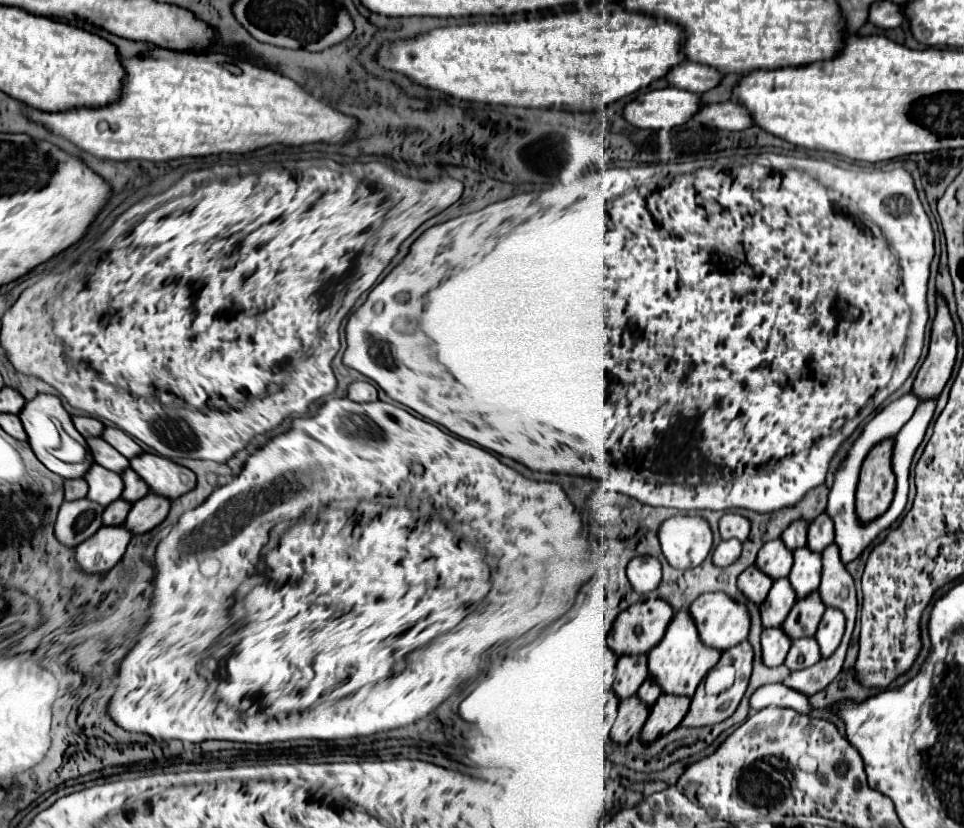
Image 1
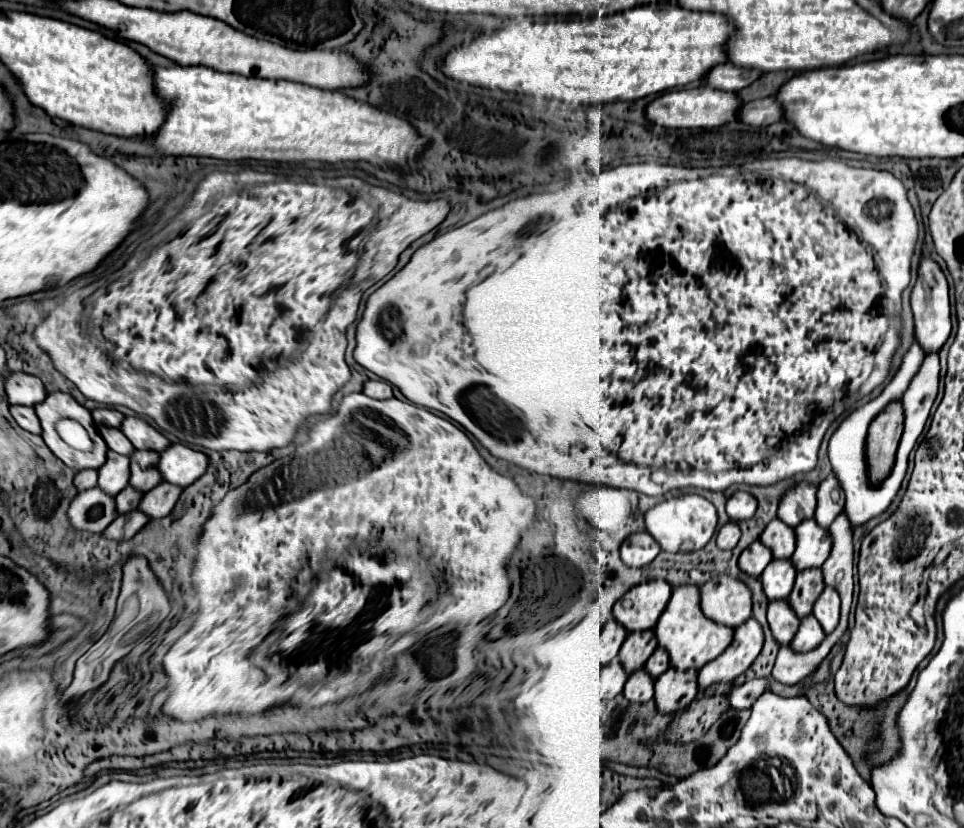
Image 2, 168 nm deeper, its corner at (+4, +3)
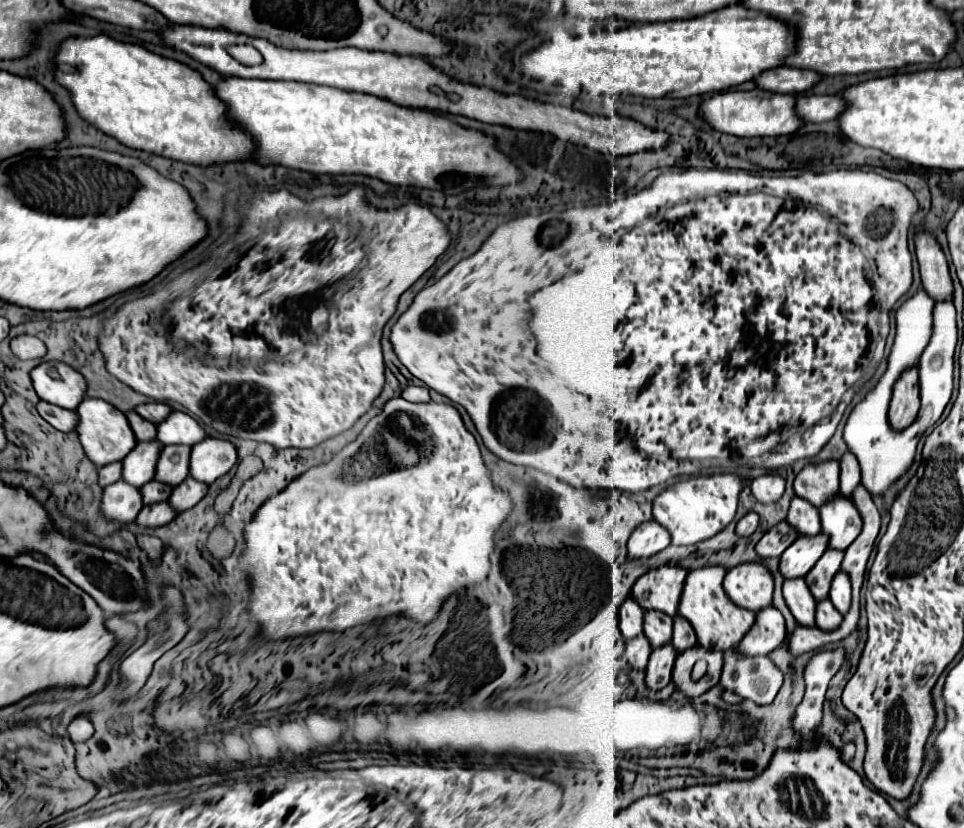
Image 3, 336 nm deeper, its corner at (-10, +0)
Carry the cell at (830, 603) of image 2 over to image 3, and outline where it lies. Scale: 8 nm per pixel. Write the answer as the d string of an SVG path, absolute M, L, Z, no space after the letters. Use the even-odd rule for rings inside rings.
M839 571L833 581L831 581L831 591L829 591L829 599L833 601L833 605L845 615L849 605L851 605L851 583L845 571Z

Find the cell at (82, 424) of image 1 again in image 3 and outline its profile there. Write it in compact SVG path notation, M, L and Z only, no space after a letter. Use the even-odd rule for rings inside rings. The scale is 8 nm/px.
M145 403L145 405L139 405L135 411L139 411L141 417L145 417L145 419L161 423L163 417L167 417L171 413L171 407L167 403Z

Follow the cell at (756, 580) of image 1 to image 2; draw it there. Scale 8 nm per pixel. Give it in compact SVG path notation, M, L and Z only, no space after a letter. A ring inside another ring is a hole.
M757 540L753 542L753 546L749 546L747 550L743 550L741 558L739 558L739 568L741 572L753 576L753 578L759 578L761 572L765 570L765 566L773 560L771 552Z

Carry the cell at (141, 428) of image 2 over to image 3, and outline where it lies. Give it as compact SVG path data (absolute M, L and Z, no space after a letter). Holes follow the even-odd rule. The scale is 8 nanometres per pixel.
M173 411L157 425L157 439L163 445L195 445L205 439L205 429L191 415Z

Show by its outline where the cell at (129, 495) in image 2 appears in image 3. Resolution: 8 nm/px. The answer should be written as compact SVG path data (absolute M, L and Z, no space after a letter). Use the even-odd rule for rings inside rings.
M149 481L147 485L141 487L143 503L145 505L153 505L153 503L159 503L159 501L167 501L169 495L171 495L171 491L173 491L171 485L163 485L159 481Z

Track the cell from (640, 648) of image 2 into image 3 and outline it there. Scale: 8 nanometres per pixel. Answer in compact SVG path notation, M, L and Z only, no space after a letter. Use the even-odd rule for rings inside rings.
M645 611L645 623L643 623L643 633L647 633L647 639L651 645L663 645L663 641L671 641L671 629L673 629L673 619L667 617L661 611Z

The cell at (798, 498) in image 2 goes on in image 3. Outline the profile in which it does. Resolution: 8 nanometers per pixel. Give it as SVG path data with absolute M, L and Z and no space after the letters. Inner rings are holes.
M823 461L817 465L805 465L795 477L795 495L821 507L839 491L839 461Z

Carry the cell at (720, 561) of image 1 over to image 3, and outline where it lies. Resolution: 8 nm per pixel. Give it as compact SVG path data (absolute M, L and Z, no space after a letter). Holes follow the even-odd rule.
M747 513L743 519L739 519L739 523L737 523L739 537L749 537L757 529L757 523L759 523L759 515L757 513Z

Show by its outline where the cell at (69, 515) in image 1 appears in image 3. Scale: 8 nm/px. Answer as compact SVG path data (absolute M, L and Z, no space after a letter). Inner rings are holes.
M115 481L105 487L101 511L105 517L121 523L135 521L137 513L143 507L143 495L139 489L129 485L127 481Z

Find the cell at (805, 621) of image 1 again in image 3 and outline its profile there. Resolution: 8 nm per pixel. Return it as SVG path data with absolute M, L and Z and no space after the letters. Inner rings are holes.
M827 549L823 553L823 557L813 565L813 569L805 575L805 581L807 581L811 593L815 595L817 601L821 601L823 597L829 595L831 581L835 577L835 573L839 571L841 561L843 561L843 553L841 551Z

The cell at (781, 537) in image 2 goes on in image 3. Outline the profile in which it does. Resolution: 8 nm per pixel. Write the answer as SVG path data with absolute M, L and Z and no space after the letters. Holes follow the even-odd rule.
M793 497L787 521L799 531L799 535L815 535L821 531L819 509L801 497Z

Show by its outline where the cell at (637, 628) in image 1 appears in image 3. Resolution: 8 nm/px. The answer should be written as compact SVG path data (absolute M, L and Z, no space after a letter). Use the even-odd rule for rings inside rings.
M665 563L641 575L635 581L631 593L643 609L659 609L675 617L683 583L685 583L685 575L687 575L685 567Z

